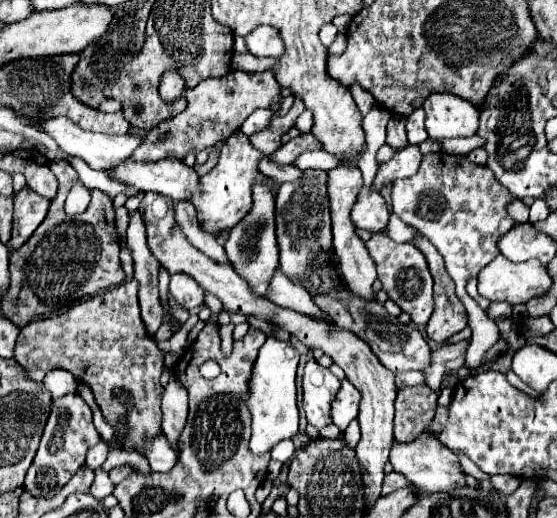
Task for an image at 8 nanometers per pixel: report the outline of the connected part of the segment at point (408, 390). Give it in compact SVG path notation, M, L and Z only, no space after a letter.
M428 385L404 387L396 397L396 417L394 417L394 439L410 441L424 431L436 413L438 395Z

